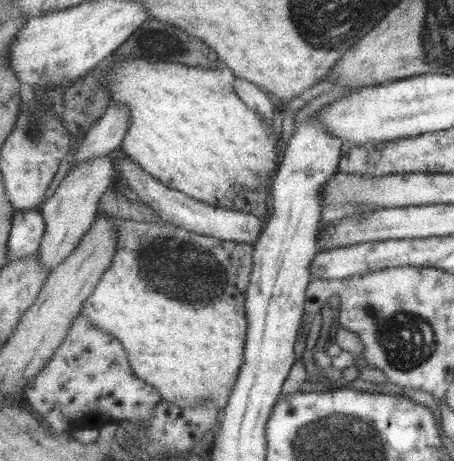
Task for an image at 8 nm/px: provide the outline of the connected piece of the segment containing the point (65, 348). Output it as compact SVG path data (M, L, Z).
M81 313L71 322L68 335L55 348L32 383L23 386L22 395L31 411L39 419L45 419L51 432L66 434L84 427L97 431L113 420L145 423L161 400L153 386L133 375L121 342L95 328Z

